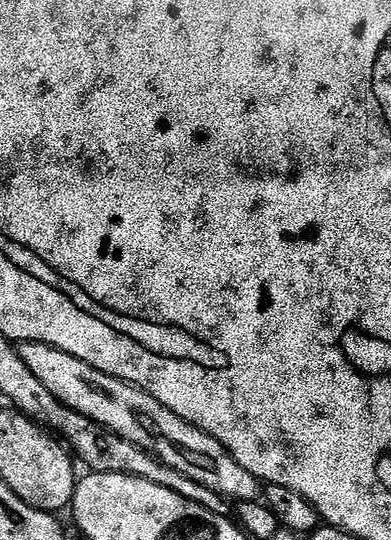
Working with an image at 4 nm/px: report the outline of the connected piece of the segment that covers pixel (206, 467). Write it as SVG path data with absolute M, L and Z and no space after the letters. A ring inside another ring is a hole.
M39 342L17 344L17 353L27 362L31 374L47 386L59 402L71 406L71 410L79 410L87 418L99 422L107 430L127 438L127 442L135 442L135 446L143 446L152 456L162 460L171 470L179 470L179 474L187 474L199 486L207 486L207 490L215 490L230 501L256 500L262 495L263 485L255 478L255 474L243 470L235 458L211 434L183 422L179 414L171 414L167 406L163 406L151 394L133 384L123 382L119 378L111 378L95 366L87 366L79 358L59 350L55 346L47 346Z

